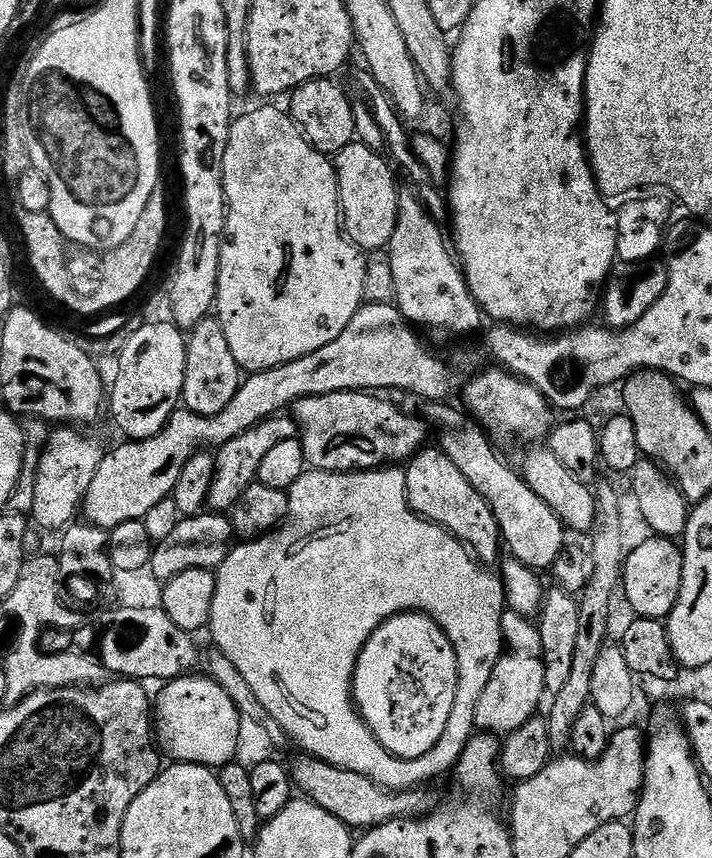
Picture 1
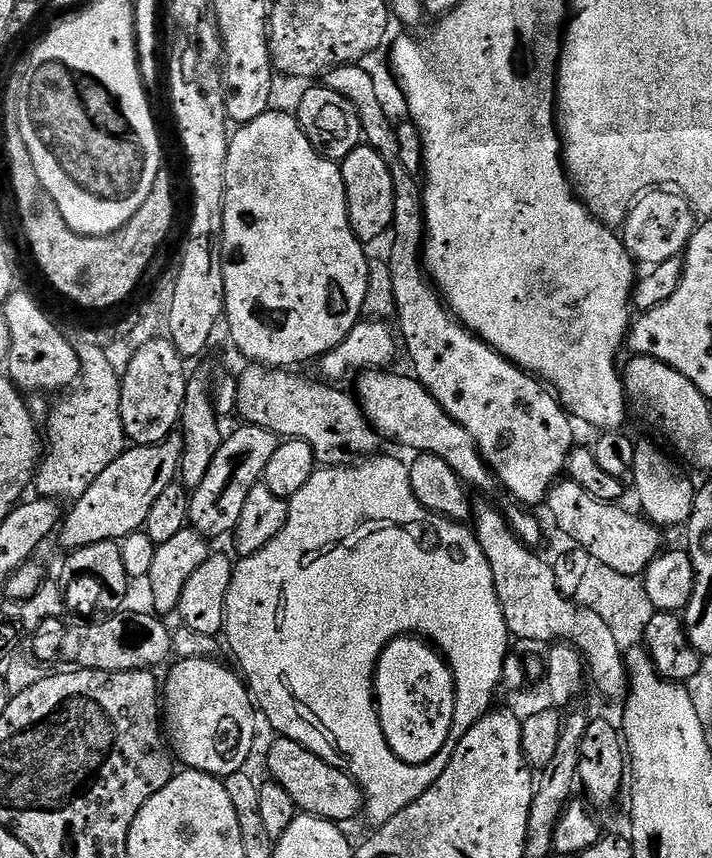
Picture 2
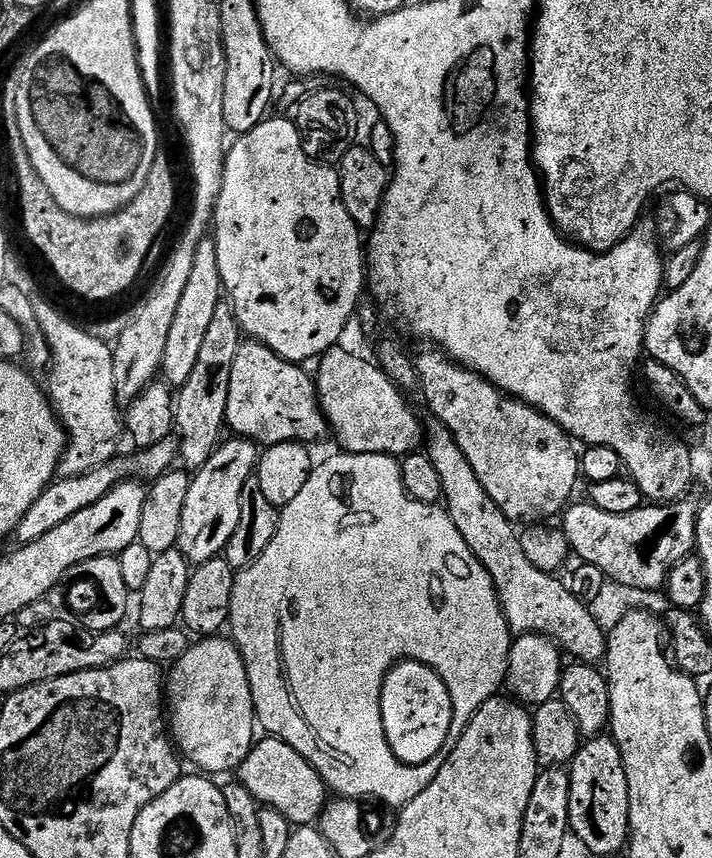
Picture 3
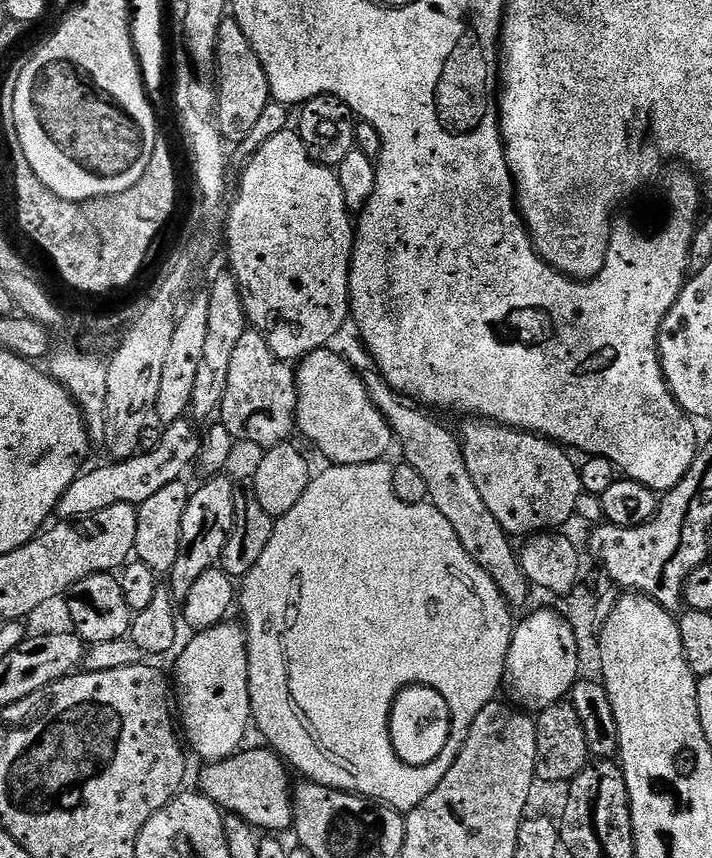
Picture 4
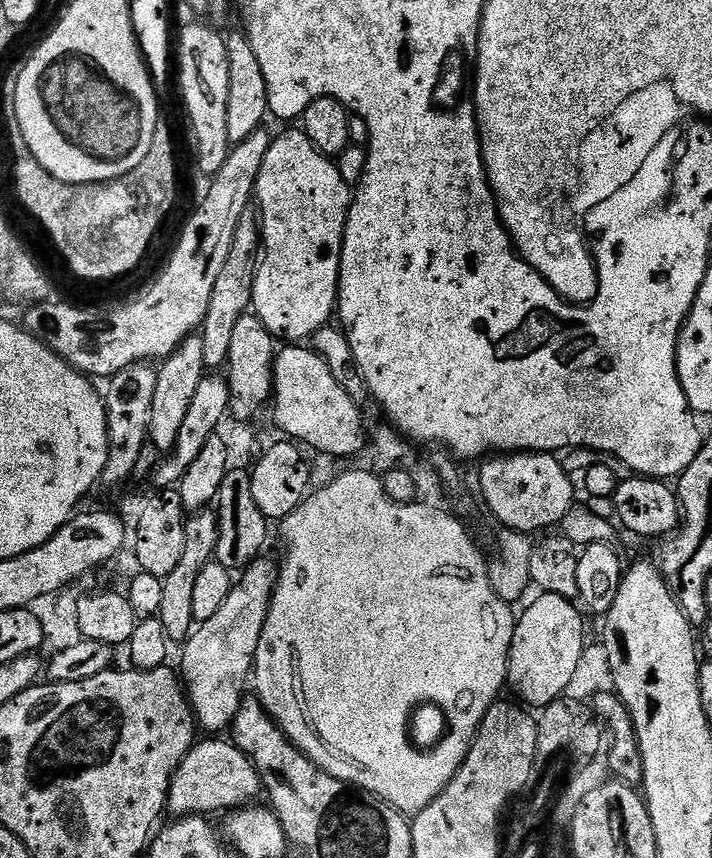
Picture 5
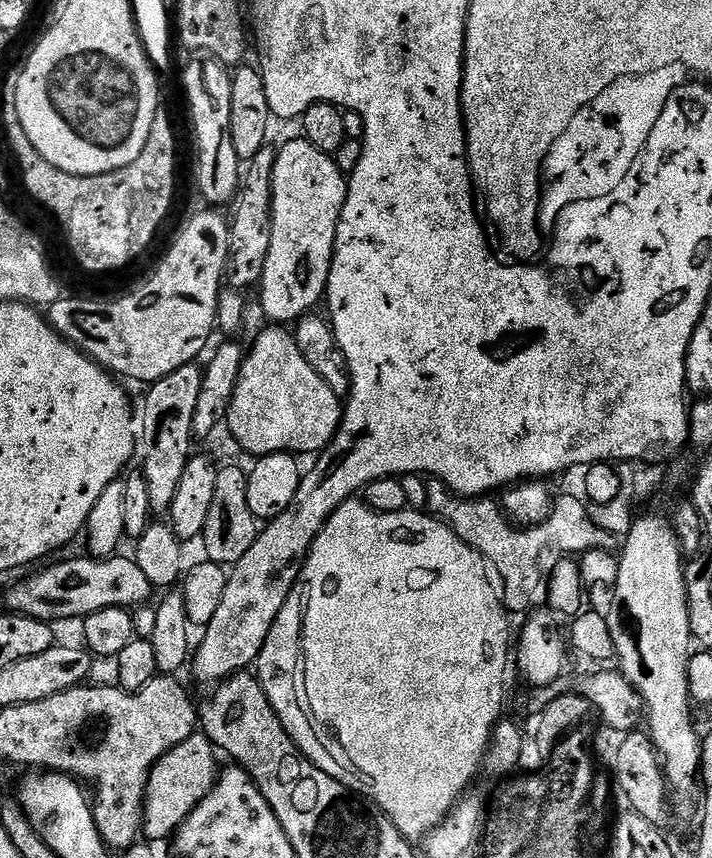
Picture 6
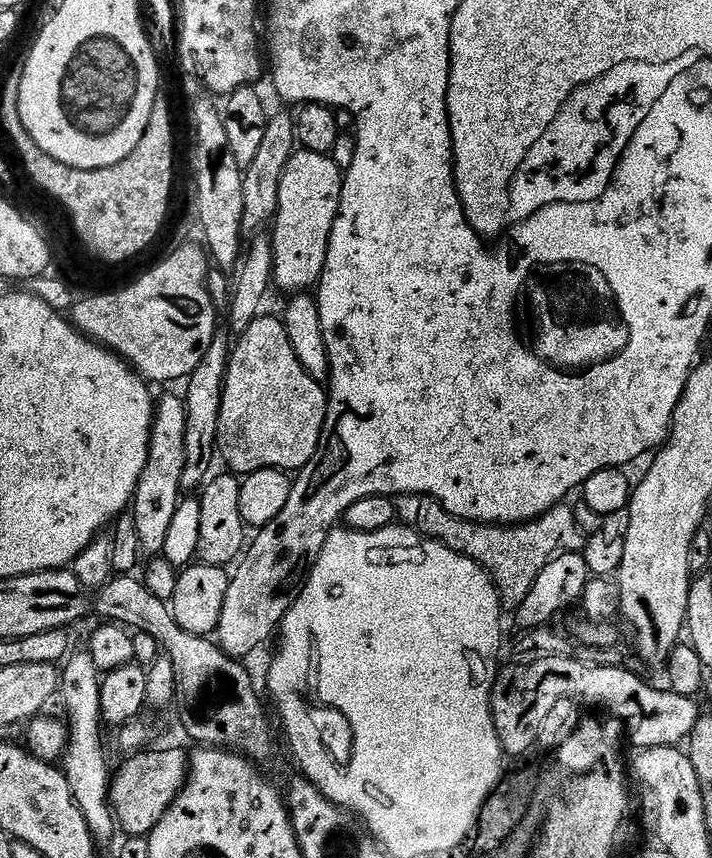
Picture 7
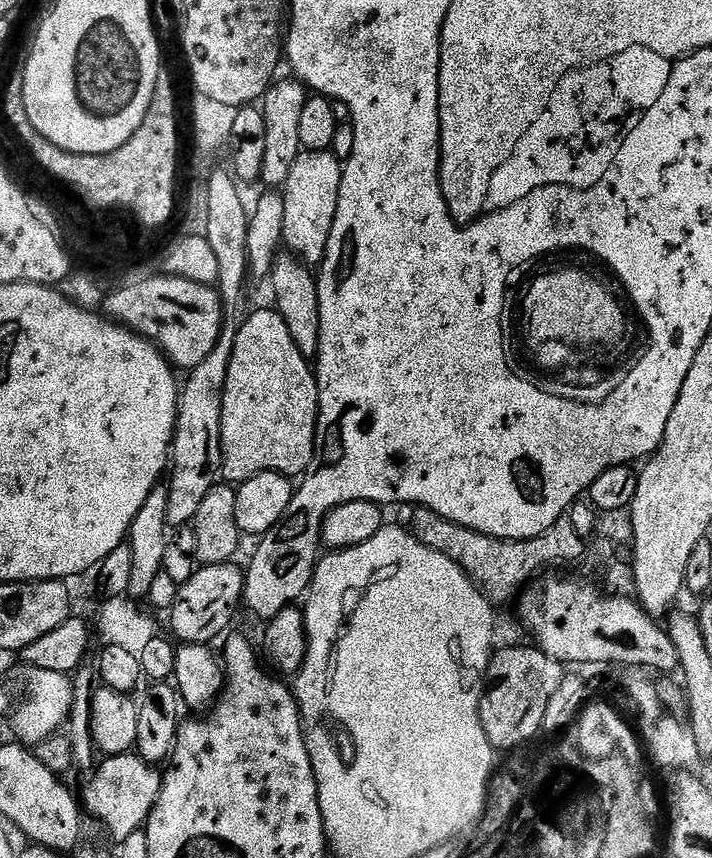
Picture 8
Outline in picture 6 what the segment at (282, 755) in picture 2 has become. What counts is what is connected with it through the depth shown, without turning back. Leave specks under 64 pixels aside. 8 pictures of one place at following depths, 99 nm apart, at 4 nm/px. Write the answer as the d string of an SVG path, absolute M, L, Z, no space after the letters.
M203 731L192 733L186 742L174 746L150 770L146 794L144 795L144 822L142 831L143 839L148 842L157 842L175 837L176 831L186 822L186 818L210 794L216 784L218 767L216 768L217 749L212 747Z

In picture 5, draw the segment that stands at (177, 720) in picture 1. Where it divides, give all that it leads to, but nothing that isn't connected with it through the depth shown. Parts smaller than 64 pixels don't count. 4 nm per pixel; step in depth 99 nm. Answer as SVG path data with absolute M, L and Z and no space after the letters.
M257 558L239 573L230 590L230 598L205 624L199 625L183 645L184 657L180 660L184 691L192 705L192 715L205 733L220 734L231 729L240 704L246 699L244 679L251 677L256 663L258 638L270 610L276 589L277 561Z

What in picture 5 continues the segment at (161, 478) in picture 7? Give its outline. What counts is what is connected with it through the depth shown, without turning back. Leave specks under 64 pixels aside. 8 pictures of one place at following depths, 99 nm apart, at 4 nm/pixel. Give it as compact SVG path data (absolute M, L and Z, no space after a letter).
M193 334L185 338L158 368L158 387L154 390L154 406L150 406L150 422L148 438L152 440L162 454L172 451L178 442L178 433L182 431L182 422L190 411L190 402L194 402L194 394L198 394L198 382L206 374L202 351L202 338Z

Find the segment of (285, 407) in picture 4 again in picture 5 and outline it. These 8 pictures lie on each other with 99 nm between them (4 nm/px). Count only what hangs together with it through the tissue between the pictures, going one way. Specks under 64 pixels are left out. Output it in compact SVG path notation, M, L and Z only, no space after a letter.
M254 314L238 318L230 341L226 379L230 386L230 415L252 422L260 411L269 407L272 398L272 365L276 363L277 345L263 322Z

